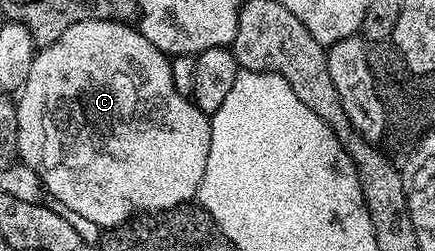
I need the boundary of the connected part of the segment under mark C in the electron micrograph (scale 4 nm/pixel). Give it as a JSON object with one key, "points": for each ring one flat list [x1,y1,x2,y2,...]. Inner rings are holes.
{"points":[[88,19,71,25,51,45,40,48,34,54,31,73,27,73,27,81,19,92,16,105,17,155,20,162,27,164,39,176,42,188,52,198,61,201,64,210,87,217,102,229,108,229,126,223,138,213,180,207,182,203,190,202,196,196,211,147,210,116,204,115,190,96,175,89,175,81,171,77,170,56,164,55,155,45,151,45,151,41,147,41,147,37,143,37,143,33,136,26,118,23,116,19]]}

